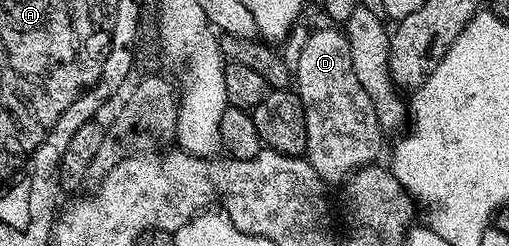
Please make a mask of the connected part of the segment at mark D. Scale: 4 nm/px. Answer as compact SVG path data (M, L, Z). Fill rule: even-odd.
M335 27L327 28L331 29L319 29L301 41L299 45L301 59L293 70L293 85L305 111L305 127L307 128L305 159L311 164L313 171L317 171L317 175L324 183L332 183L331 181L343 183L351 174L372 164L378 158L375 156L383 149L385 130L377 119L373 99L365 95L365 87L361 87L357 75L353 75L353 59L349 51L346 32Z

